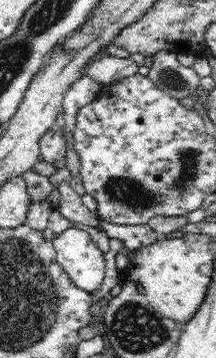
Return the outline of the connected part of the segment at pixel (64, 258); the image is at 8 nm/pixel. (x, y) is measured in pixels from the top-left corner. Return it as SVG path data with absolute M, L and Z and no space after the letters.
M71 226L60 234L54 233L51 242L57 261L79 290L91 294L101 288L106 268L104 253L88 232Z

